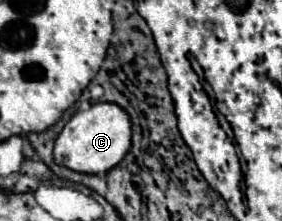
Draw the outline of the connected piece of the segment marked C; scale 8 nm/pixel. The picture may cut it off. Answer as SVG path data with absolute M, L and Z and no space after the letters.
M93 103L85 111L77 111L67 125L63 127L61 135L55 141L55 161L79 173L107 173L113 169L131 147L131 117L123 107L117 103Z

